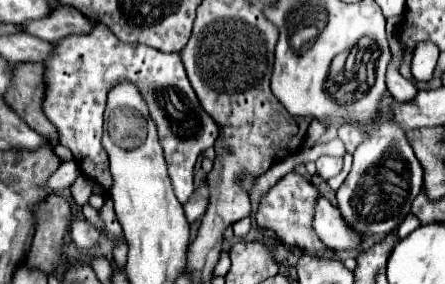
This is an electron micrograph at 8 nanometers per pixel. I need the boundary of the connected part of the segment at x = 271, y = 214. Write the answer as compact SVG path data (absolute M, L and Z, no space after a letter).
M288 173L286 177L282 177L260 201L260 207L258 207L258 215L256 215L256 223L260 227L268 227L276 233L278 237L278 243L282 245L292 245L292 247L298 247L306 253L312 253L316 257L322 257L322 259L332 259L334 257L334 249L326 247L314 227L312 227L312 221L314 221L314 203L318 201L318 189L308 181L304 179L300 173Z

